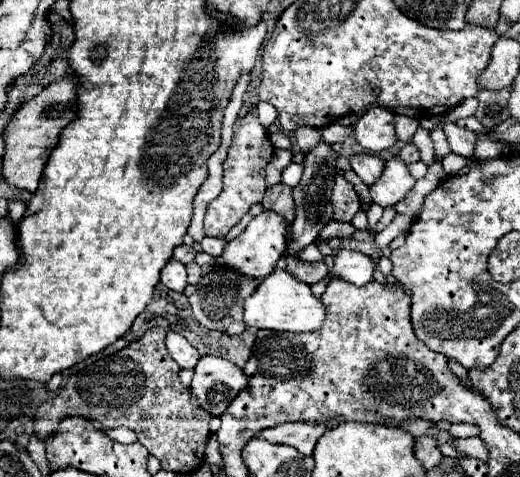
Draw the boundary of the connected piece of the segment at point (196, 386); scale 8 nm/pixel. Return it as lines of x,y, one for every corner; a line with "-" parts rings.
214,355
200,357
190,385
200,407
212,417
220,417
244,387
248,387
248,379
242,369

